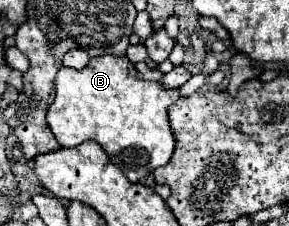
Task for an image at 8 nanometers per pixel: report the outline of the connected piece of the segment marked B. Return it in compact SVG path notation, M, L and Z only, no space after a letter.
M98 56L90 58L90 62L82 70L62 68L54 80L56 96L48 108L48 126L56 136L62 148L74 148L86 140L94 140L102 146L102 150L110 156L110 160L122 168L130 182L142 182L152 170L170 162L176 140L170 132L168 108L178 100L178 90L164 90L160 82L146 82L136 78L136 66L126 58L116 56Z

